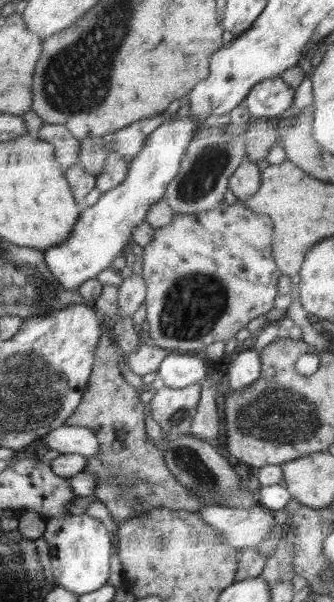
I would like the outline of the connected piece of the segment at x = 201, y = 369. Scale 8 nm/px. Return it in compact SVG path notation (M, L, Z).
M171 352L158 368L164 387L180 389L201 383L209 373L210 363L200 354Z

